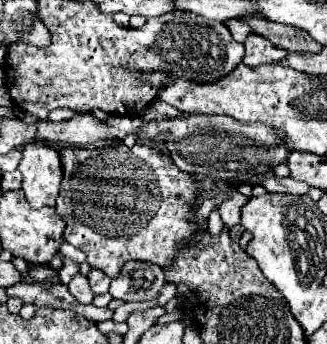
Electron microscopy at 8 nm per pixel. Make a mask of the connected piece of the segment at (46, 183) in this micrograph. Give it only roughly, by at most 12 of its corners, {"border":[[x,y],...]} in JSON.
{"border":[[26,143],[18,171],[30,207],[54,207],[58,151]]}

